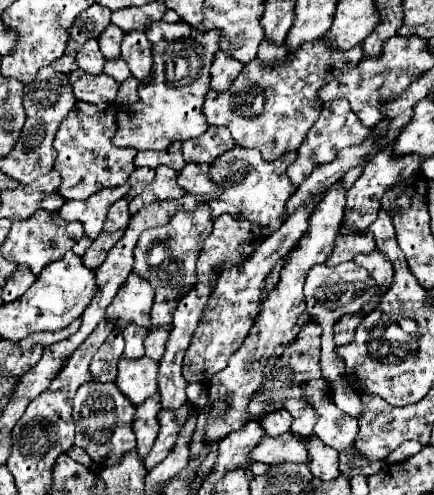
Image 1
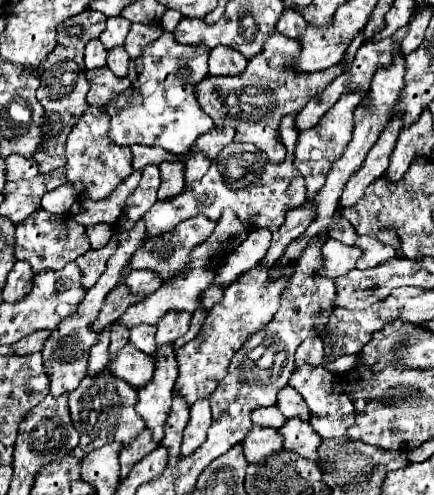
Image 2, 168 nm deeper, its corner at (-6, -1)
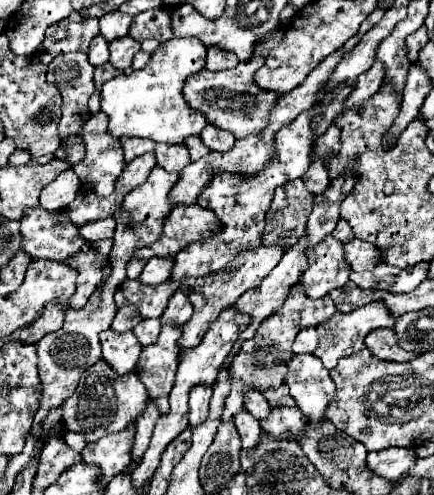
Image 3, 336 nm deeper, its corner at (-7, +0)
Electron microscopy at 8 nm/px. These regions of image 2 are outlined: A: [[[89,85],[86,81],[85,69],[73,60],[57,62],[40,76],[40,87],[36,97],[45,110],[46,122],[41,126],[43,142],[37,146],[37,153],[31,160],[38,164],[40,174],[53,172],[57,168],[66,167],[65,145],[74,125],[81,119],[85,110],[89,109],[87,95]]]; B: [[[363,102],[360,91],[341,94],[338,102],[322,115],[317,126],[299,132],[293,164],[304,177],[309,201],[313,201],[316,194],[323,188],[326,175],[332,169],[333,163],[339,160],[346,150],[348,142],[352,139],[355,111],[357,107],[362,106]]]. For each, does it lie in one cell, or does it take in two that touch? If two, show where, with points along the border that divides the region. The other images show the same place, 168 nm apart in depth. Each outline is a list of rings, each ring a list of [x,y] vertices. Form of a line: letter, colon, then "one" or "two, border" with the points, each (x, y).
A: one
B: one

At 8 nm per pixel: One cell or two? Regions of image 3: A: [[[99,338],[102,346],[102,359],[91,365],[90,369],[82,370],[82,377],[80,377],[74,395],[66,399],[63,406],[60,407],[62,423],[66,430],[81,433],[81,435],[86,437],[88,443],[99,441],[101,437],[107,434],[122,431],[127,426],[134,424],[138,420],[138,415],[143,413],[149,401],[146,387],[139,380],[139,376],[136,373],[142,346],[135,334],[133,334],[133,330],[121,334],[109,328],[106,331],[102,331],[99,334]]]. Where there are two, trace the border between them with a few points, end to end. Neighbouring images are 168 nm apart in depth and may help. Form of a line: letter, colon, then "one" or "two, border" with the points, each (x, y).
A: two, border (101, 359), (121, 374), (135, 370)

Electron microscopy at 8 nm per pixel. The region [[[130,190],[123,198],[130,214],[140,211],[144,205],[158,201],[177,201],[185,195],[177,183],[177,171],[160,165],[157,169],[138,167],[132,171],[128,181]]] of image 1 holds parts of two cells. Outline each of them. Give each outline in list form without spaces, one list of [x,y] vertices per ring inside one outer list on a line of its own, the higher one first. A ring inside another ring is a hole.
[[[160,165],[155,169],[155,177],[151,185],[148,185],[140,195],[133,197],[127,206],[130,214],[135,214],[144,205],[158,201],[177,201],[183,195],[185,191],[177,183],[177,171],[167,165]]]
[[[138,167],[134,169],[127,181],[130,185],[130,190],[128,190],[128,193],[123,198],[124,203],[128,204],[133,197],[144,192],[144,189],[147,189],[148,185],[151,185],[154,177],[155,170],[149,169],[148,167]]]

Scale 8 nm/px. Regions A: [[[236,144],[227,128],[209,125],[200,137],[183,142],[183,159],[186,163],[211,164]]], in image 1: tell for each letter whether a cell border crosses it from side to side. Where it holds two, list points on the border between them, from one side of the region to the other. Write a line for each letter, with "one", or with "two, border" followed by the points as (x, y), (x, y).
A: one

